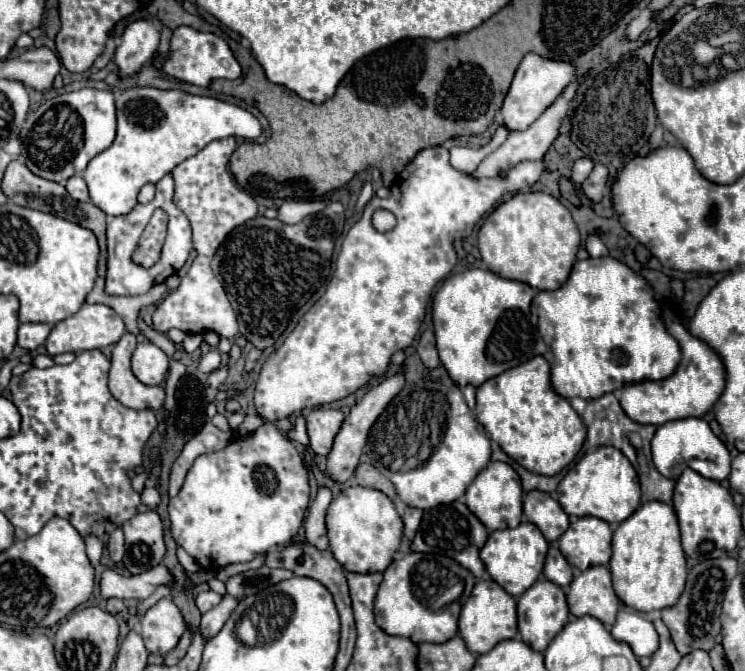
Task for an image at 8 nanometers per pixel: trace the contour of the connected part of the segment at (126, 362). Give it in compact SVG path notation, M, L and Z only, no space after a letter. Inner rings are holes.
M125 333L121 341L115 345L111 355L111 371L109 371L109 391L111 395L129 409L143 411L159 411L165 403L163 387L147 387L143 385L131 371L131 355L135 351L137 337L133 333Z

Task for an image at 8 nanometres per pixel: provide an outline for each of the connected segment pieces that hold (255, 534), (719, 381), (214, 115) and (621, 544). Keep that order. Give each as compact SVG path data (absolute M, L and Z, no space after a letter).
M263 423L253 435L231 441L225 449L201 455L189 469L179 495L169 501L171 533L179 547L183 547L203 569L219 571L229 563L251 561L257 553L267 553L277 545L289 543L305 517L309 507L309 475L303 457L291 441L271 423Z
M663 309L663 321L667 323L669 333L679 341L681 345L681 363L677 371L661 381L643 381L625 385L621 389L621 407L623 411L635 421L643 425L663 425L667 421L675 421L679 417L703 417L721 397L725 389L725 369L717 353L713 353L711 347L707 347L697 337L689 335L689 331L677 321L675 313L671 309Z
M133 87L121 93L115 93L115 105L117 105L117 137L111 143L111 147L99 153L97 157L93 157L87 169L83 171L83 179L89 187L91 201L107 215L129 213L137 205L137 193L145 183L157 183L163 175L171 173L175 165L197 155L211 141L225 139L225 137L243 137L253 141L261 135L261 123L253 113L237 105L219 101L215 97L191 95L181 89Z
M661 501L643 503L613 533L613 555L609 563L617 597L639 613L659 611L675 605L685 589L687 563L679 541L677 515L671 505Z

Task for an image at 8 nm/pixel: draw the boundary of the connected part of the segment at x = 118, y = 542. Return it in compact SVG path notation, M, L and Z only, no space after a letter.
M115 529L111 535L109 535L109 555L113 559L115 565L119 565L123 561L123 553L125 553L125 545L123 545L123 531L121 529Z

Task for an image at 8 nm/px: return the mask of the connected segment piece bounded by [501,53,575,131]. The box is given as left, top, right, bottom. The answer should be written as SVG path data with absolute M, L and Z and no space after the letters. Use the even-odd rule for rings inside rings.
M535 53L525 55L525 59L521 61L521 65L515 73L511 89L503 101L503 107L501 107L503 127L507 127L509 131L527 129L527 125L531 125L531 121L535 121L535 117L541 117L543 109L547 109L547 105L551 105L551 101L555 101L555 97L559 97L559 93L563 93L563 89L573 79L575 79L575 67L571 63L543 59Z

